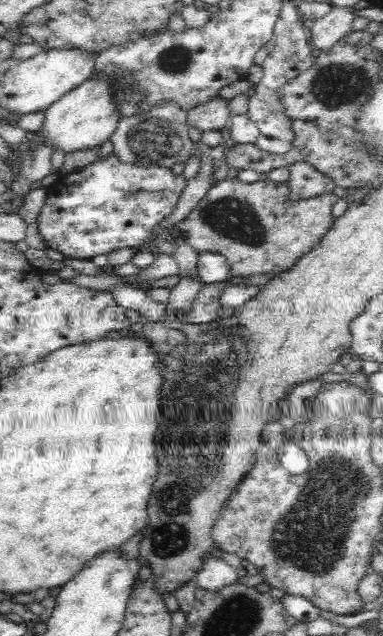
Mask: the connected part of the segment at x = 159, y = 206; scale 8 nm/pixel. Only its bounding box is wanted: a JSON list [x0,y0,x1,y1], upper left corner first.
[36,153,188,260]

